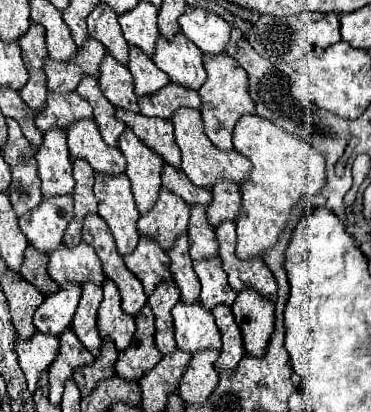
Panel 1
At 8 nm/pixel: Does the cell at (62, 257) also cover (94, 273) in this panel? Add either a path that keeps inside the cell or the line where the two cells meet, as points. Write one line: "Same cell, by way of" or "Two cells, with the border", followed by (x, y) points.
Same cell, by way of (78, 270)

